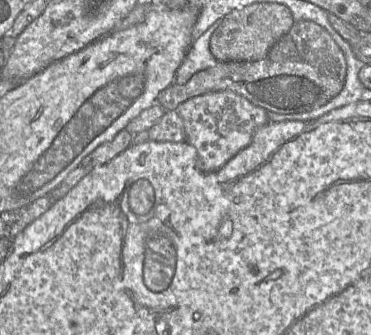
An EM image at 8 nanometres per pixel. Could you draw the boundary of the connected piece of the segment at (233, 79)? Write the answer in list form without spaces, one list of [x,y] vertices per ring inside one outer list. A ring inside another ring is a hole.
[[[312,21],[295,22],[265,57],[256,61],[220,62],[195,73],[185,84],[171,84],[162,90],[157,103],[166,110],[175,110],[184,101],[197,95],[231,90],[266,111],[280,115],[300,115],[317,109],[337,96],[344,87],[347,63],[331,35]]]

